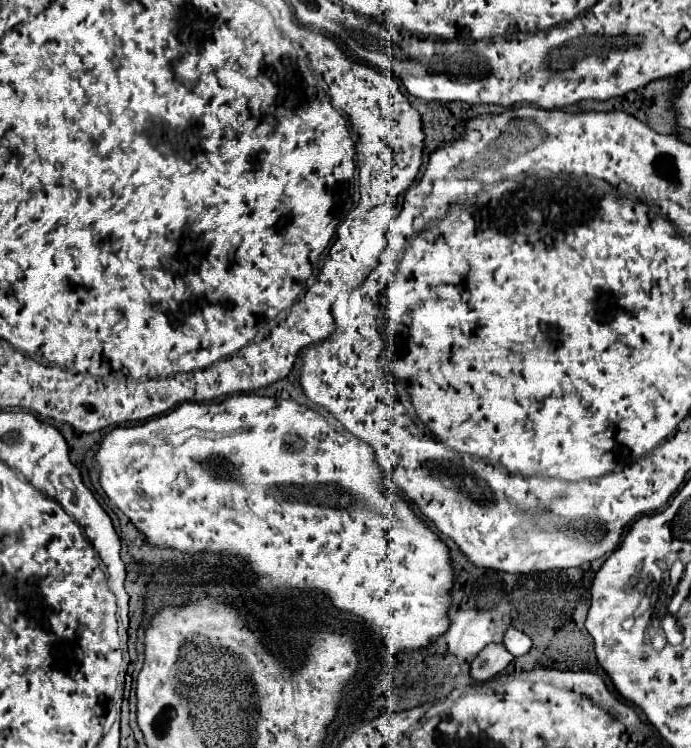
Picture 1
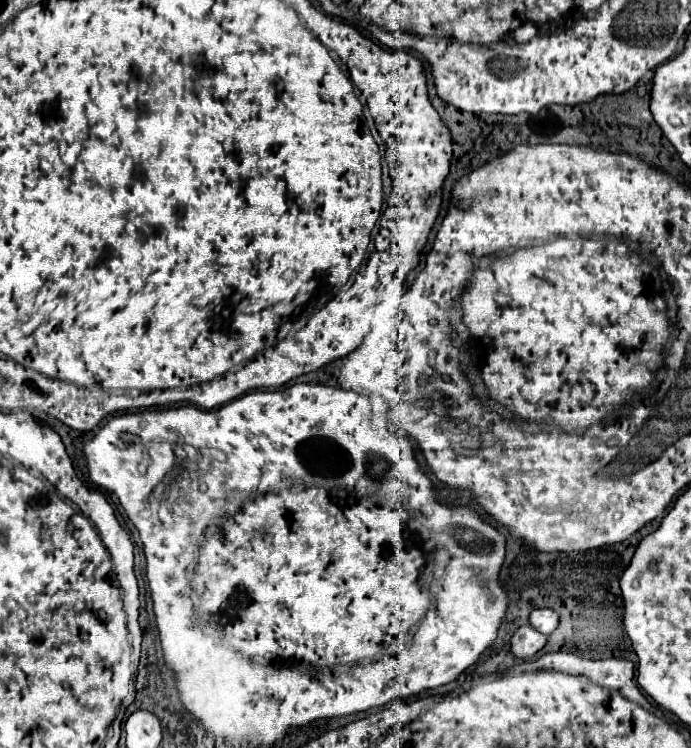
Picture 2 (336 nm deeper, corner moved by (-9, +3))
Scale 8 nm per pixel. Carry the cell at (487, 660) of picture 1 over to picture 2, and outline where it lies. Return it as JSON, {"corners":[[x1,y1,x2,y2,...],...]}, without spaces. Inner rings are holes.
{"corners":[[524,625,512,635,512,653,520,659,532,659,544,645,548,637,534,631,534,627]]}

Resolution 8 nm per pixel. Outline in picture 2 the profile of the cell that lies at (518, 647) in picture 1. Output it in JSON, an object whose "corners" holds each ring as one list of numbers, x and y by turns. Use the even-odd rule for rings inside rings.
{"corners":[[534,609,530,613,530,625,540,633,550,635,558,627,558,613,554,609]]}

